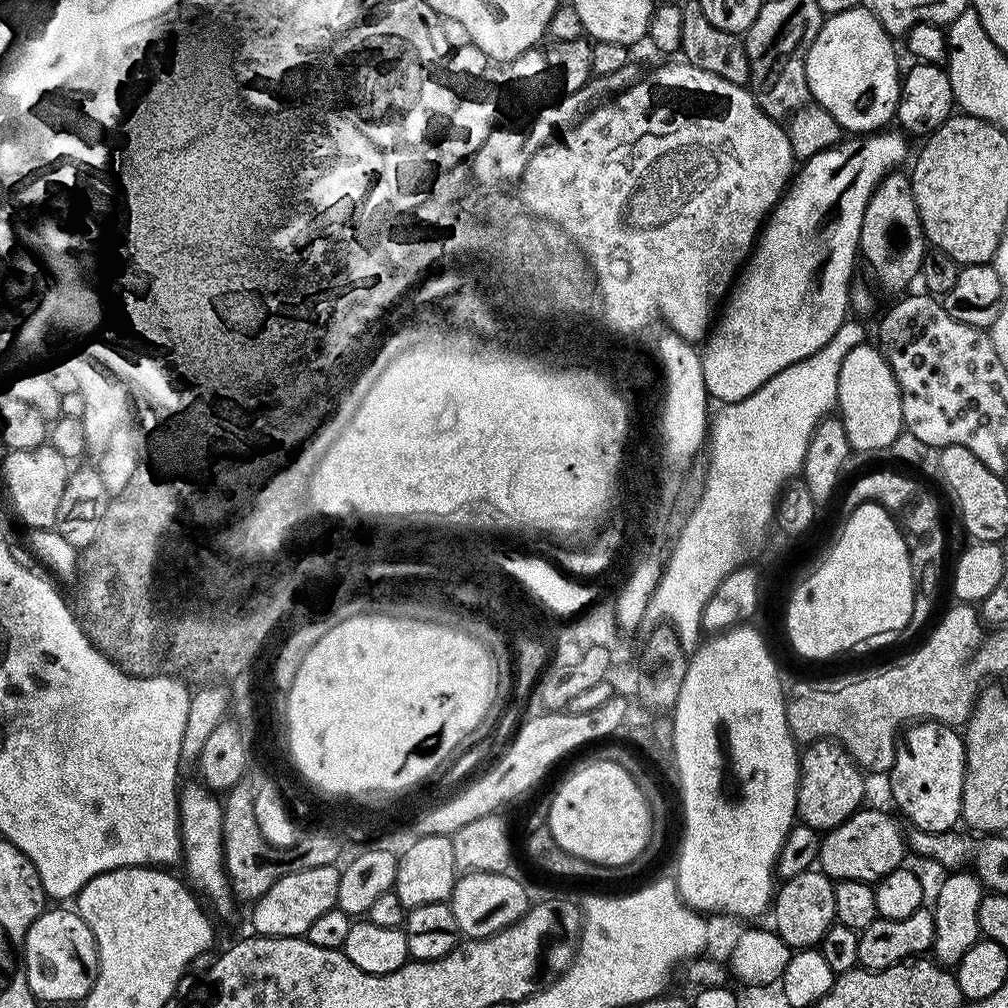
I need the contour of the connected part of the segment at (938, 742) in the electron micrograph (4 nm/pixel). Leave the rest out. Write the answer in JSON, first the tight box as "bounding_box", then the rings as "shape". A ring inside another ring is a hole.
{"bounding_box":[886,720,964,832],"shape":[[[921,720],[912,722],[903,729],[896,746],[896,757],[892,771],[887,773],[886,780],[892,787],[892,800],[908,815],[909,825],[912,828],[920,828],[923,832],[951,832],[961,823],[960,807],[962,806],[962,786],[964,778],[964,737],[951,724],[939,724],[937,720]]]}

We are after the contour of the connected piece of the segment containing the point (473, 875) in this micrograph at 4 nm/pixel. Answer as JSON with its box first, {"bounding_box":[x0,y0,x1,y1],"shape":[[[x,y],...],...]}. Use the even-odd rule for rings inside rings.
{"bounding_box":[450,872,530,940],"shape":[[[465,872],[457,875],[450,907],[461,933],[481,940],[523,918],[530,907],[530,899],[527,890],[508,872]]]}

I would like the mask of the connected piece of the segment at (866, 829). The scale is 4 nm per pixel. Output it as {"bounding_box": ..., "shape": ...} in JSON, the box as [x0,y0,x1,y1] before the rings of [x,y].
{"bounding_box":[819,807,906,884],"shape":[[[861,807],[859,812],[846,818],[837,828],[823,833],[820,841],[819,871],[825,872],[833,882],[838,880],[861,880],[872,884],[890,874],[905,863],[906,836],[888,812],[876,808]]]}

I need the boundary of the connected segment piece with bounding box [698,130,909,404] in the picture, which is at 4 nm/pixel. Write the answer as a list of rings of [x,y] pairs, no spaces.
[[[877,130],[863,138],[841,139],[834,147],[803,161],[801,168],[804,169],[795,173],[790,190],[780,197],[763,225],[751,255],[743,265],[742,275],[723,301],[722,311],[703,345],[704,357],[698,360],[698,366],[713,401],[737,404],[745,400],[767,380],[774,378],[774,374],[826,346],[843,326],[850,312],[850,289],[854,284],[852,271],[856,268],[856,260],[858,264],[864,211],[881,178],[899,169],[904,159],[909,159],[909,141],[899,131],[888,131],[892,130]]]

